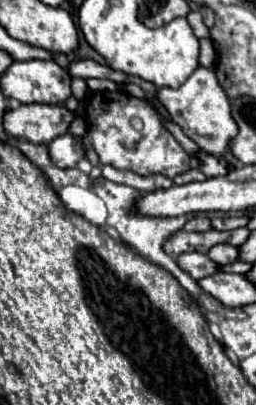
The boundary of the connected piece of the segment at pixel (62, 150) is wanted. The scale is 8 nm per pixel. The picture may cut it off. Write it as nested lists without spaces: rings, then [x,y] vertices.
[[[69,133],[53,139],[49,145],[49,157],[53,159],[53,163],[61,169],[67,169],[67,167],[75,167],[75,163],[79,159],[85,157],[85,151],[83,151],[83,145],[81,145],[81,139],[79,137],[73,137]]]

